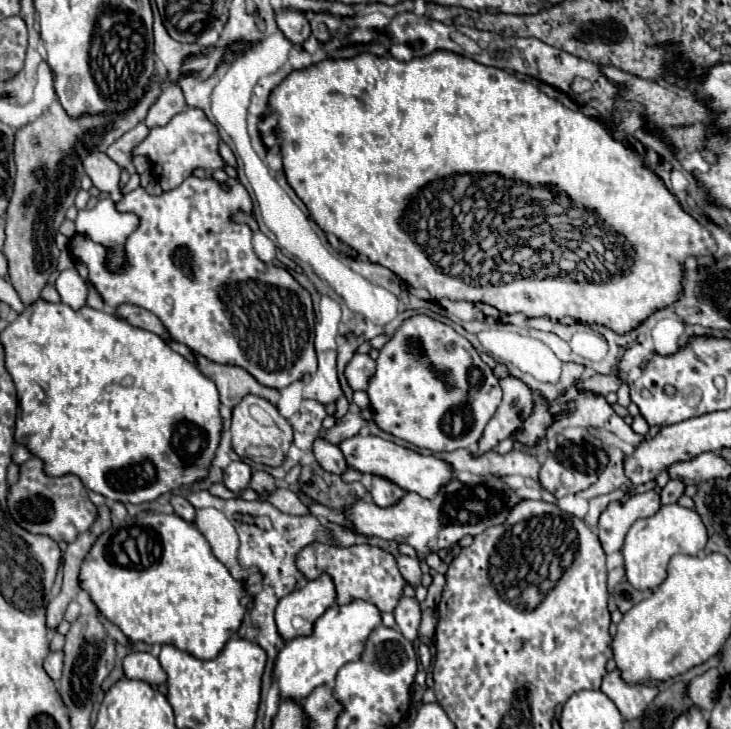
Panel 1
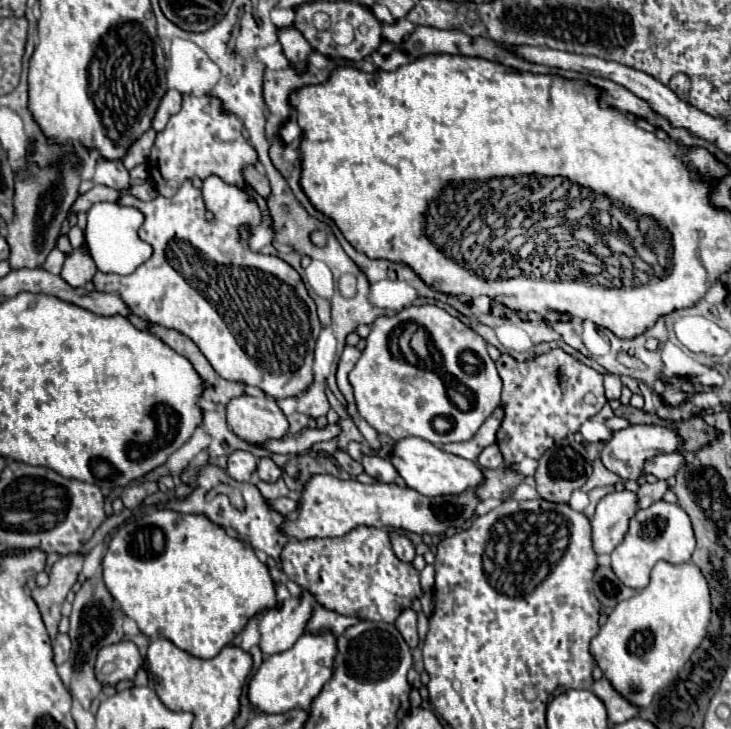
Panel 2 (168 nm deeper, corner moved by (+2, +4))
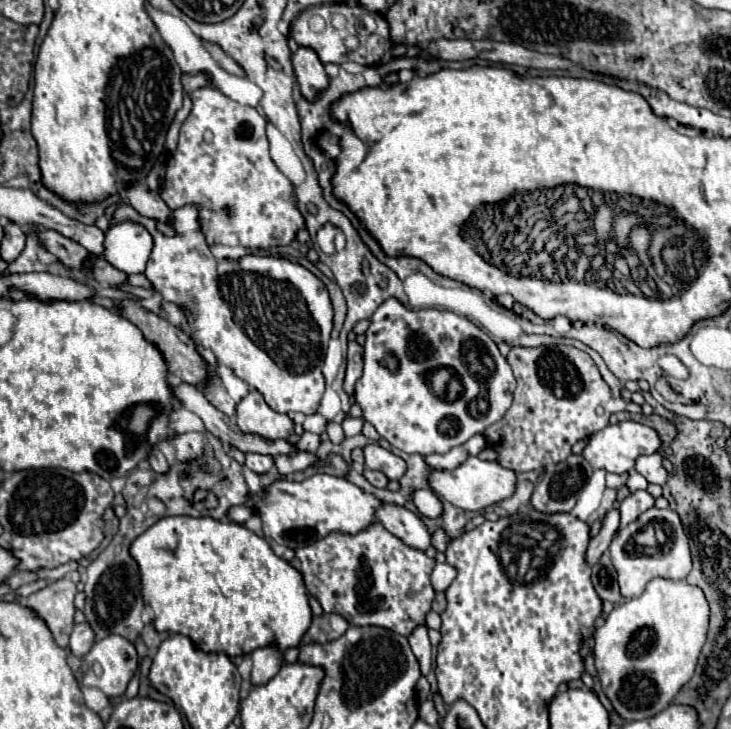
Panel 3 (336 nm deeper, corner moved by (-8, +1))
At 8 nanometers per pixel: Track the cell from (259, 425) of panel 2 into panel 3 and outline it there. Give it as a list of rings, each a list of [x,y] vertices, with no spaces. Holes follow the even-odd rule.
[[[252,389],[236,407],[236,423],[240,431],[254,433],[266,439],[286,439],[294,423],[288,415],[272,411],[264,397]]]

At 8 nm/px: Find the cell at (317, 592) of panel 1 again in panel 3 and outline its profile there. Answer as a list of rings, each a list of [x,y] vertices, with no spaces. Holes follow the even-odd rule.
[[[274,647],[256,649],[252,655],[252,671],[250,671],[250,683],[252,685],[266,685],[282,667],[282,653],[278,653]]]

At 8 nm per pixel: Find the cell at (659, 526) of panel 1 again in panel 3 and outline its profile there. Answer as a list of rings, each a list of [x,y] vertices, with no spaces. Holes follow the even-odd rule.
[[[648,509],[646,513],[642,513],[634,523],[630,523],[628,527],[624,527],[614,541],[610,543],[610,557],[614,561],[616,573],[618,573],[618,585],[620,585],[620,593],[624,599],[632,599],[638,597],[646,583],[654,577],[666,577],[672,581],[682,581],[690,569],[692,569],[692,557],[690,557],[690,545],[688,545],[688,537],[684,533],[684,527],[680,523],[680,517],[672,511],[672,509]],[[648,525],[654,527],[656,537],[658,537],[658,547],[654,547],[654,553],[646,553],[640,547],[636,547],[638,543],[634,543],[634,535],[644,531]]]

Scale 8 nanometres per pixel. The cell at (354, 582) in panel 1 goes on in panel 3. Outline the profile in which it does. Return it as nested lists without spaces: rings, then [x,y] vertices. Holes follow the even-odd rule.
[[[374,523],[356,535],[330,533],[316,543],[296,549],[292,567],[304,575],[308,593],[318,599],[326,613],[342,615],[350,625],[376,625],[408,637],[418,625],[426,625],[426,613],[432,609],[434,589],[430,585],[430,573],[434,569],[434,563],[436,561],[430,559],[424,551],[410,549],[406,543],[398,541],[398,537],[394,537],[384,525]]]

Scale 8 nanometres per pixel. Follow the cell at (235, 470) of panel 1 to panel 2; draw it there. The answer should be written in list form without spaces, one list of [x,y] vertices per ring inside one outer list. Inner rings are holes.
[[[238,450],[238,452],[232,452],[228,456],[228,468],[226,468],[226,472],[228,472],[230,478],[234,478],[238,482],[248,482],[250,476],[252,476],[252,472],[256,470],[256,462],[258,460],[250,452]]]

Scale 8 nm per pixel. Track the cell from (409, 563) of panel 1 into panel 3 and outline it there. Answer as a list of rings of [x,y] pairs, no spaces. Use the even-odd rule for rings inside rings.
[[[382,503],[378,507],[376,519],[396,537],[400,537],[408,547],[414,549],[428,549],[430,547],[430,533],[424,521],[406,507],[394,503]]]

